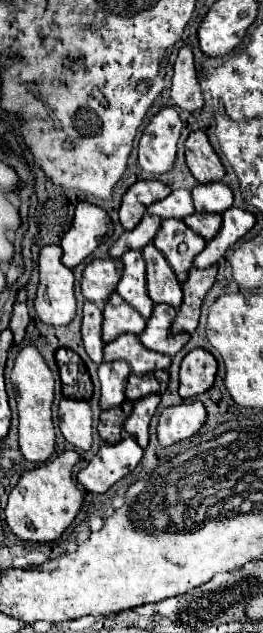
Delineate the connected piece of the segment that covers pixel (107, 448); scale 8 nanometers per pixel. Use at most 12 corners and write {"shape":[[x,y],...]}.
{"shape":[[135,436],[103,444],[77,474],[87,492],[103,494],[143,458]]}

